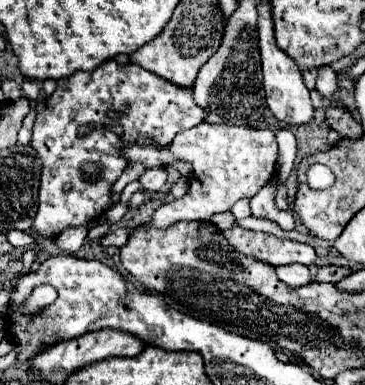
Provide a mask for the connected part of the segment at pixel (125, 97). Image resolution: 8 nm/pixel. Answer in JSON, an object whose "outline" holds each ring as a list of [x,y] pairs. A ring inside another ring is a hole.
{"outline":[[[107,60],[93,72],[75,72],[69,78],[57,80],[57,90],[51,96],[47,96],[47,108],[41,114],[37,114],[31,136],[31,146],[43,160],[41,186],[39,186],[39,212],[33,220],[33,230],[39,236],[55,238],[67,226],[83,226],[91,220],[97,220],[109,208],[111,188],[115,180],[121,176],[121,172],[127,168],[123,152],[115,148],[115,134],[107,130],[109,110],[127,112],[127,126],[131,128],[125,128],[125,132],[135,132],[135,130],[181,132],[201,124],[205,118],[205,110],[201,110],[201,106],[193,102],[191,88],[181,90],[173,82],[161,76],[153,76],[151,72],[143,70],[137,64],[117,64],[115,60]],[[83,124],[97,126],[99,130],[93,130],[89,136],[79,138],[77,128],[67,128]],[[85,162],[101,164],[103,174],[99,182],[83,182],[81,166]],[[67,182],[71,184],[71,190],[63,192],[63,184]]]}

